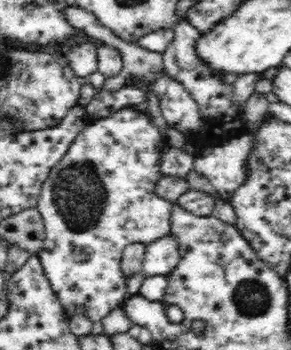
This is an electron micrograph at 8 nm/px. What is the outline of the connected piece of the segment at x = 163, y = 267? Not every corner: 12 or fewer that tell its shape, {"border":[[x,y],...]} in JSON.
{"border":[[171,233],[147,244],[141,269],[126,278],[139,295],[146,277],[167,276],[179,265]]}

